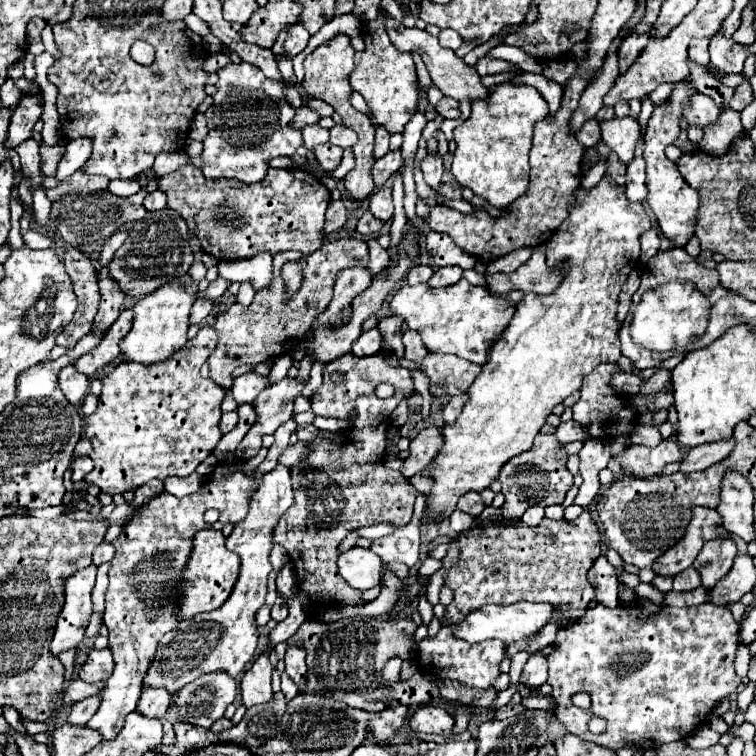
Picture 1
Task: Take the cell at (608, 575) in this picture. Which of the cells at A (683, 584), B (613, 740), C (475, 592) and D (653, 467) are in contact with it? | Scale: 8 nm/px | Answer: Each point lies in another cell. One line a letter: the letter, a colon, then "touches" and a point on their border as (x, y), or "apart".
A: apart
B: touches (605, 606)
C: touches (589, 581)
D: apart

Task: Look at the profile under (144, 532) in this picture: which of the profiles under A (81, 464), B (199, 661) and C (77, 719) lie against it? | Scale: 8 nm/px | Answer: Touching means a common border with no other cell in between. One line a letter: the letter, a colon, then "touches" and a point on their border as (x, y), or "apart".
A: apart
B: touches (154, 653)
C: touches (94, 711)

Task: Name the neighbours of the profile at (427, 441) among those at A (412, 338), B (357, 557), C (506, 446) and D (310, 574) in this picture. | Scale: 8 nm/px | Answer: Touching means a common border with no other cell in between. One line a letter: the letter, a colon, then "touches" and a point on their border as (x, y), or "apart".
A: apart
B: apart
C: touches (439, 446)
D: touches (402, 475)

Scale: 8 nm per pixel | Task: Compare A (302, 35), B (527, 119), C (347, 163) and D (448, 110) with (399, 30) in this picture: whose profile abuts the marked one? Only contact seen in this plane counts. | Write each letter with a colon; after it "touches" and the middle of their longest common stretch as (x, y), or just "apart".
A: apart
B: touches (482, 98)
C: apart
D: touches (452, 98)

